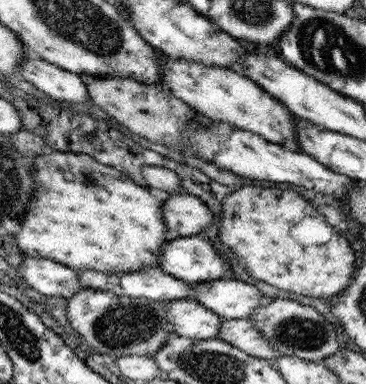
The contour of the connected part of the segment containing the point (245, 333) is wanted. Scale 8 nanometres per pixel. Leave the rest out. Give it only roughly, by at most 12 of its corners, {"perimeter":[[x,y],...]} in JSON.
{"perimeter":[[221,318],[217,339],[250,356],[280,357],[248,319]]}

